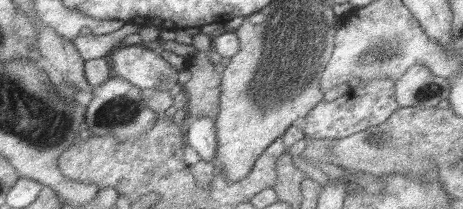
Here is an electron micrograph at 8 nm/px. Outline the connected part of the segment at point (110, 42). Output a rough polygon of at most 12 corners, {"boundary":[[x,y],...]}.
{"boundary":[[126,23],[114,33],[78,35],[72,43],[80,57],[104,59],[138,25]]}

